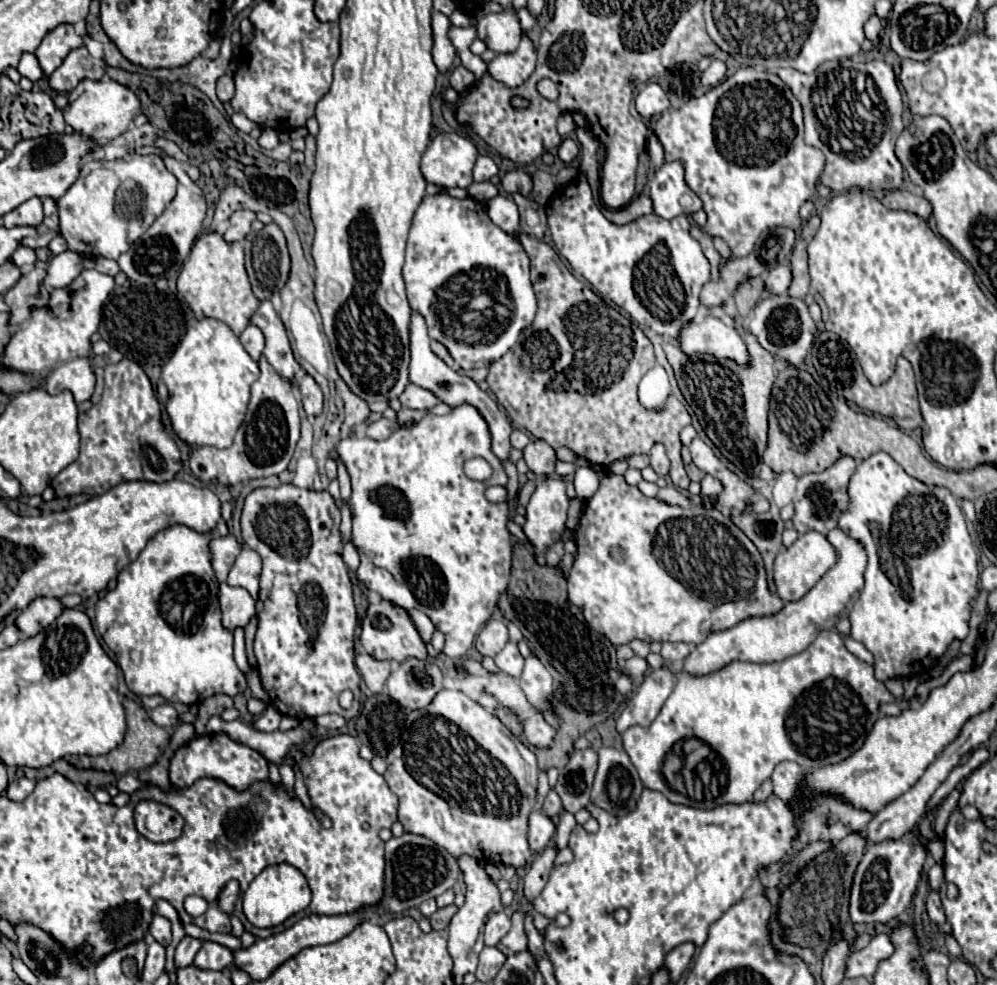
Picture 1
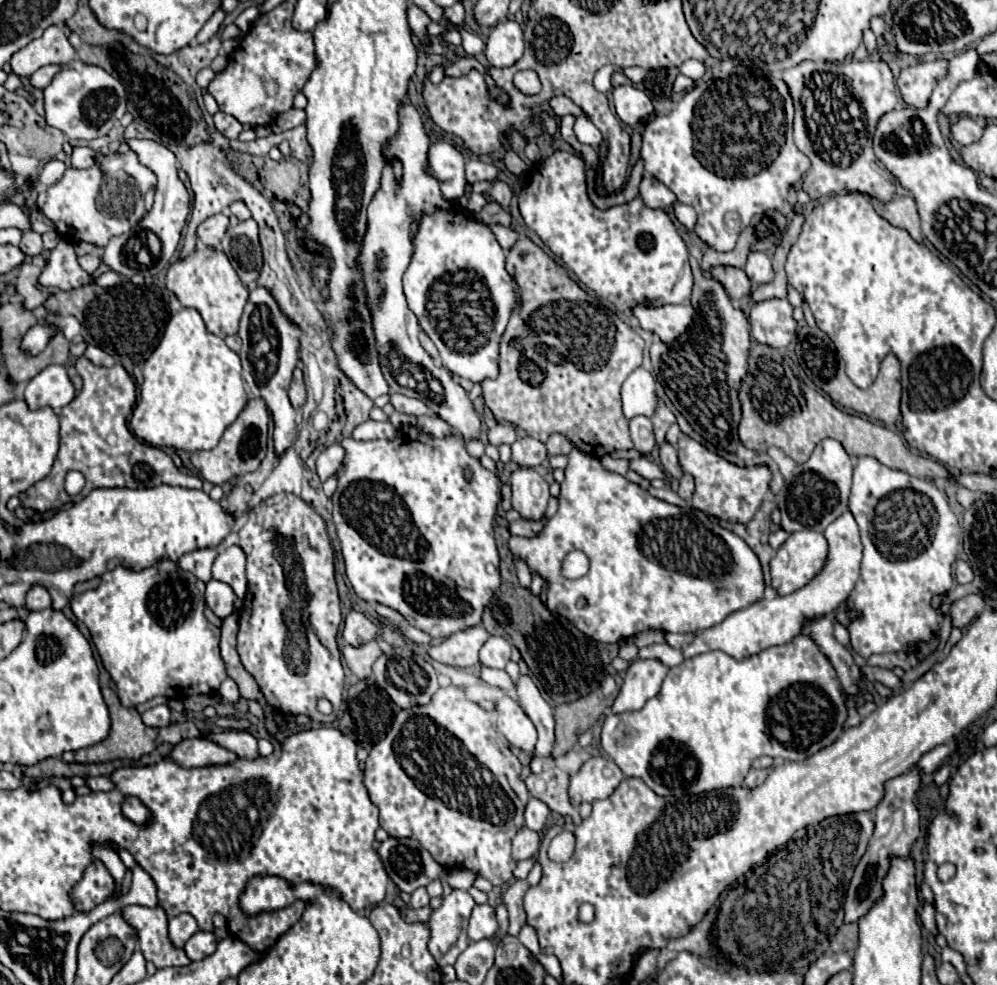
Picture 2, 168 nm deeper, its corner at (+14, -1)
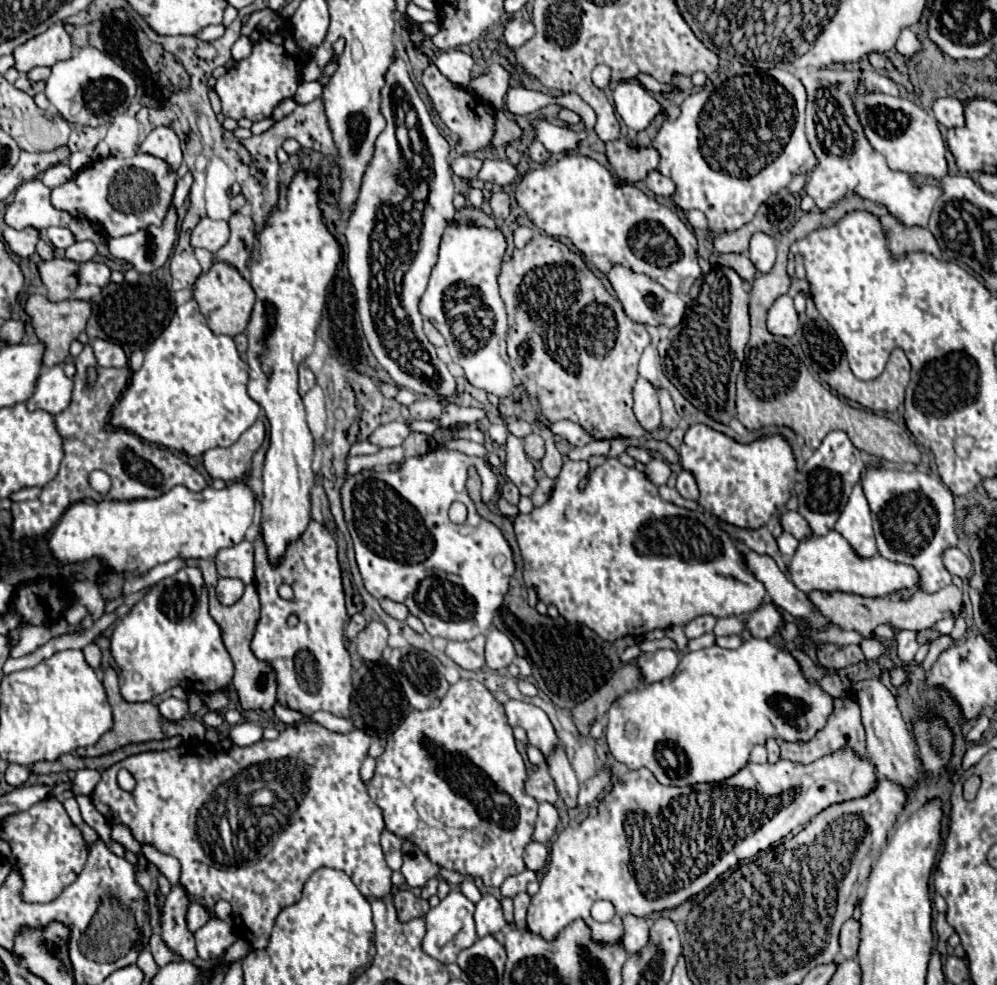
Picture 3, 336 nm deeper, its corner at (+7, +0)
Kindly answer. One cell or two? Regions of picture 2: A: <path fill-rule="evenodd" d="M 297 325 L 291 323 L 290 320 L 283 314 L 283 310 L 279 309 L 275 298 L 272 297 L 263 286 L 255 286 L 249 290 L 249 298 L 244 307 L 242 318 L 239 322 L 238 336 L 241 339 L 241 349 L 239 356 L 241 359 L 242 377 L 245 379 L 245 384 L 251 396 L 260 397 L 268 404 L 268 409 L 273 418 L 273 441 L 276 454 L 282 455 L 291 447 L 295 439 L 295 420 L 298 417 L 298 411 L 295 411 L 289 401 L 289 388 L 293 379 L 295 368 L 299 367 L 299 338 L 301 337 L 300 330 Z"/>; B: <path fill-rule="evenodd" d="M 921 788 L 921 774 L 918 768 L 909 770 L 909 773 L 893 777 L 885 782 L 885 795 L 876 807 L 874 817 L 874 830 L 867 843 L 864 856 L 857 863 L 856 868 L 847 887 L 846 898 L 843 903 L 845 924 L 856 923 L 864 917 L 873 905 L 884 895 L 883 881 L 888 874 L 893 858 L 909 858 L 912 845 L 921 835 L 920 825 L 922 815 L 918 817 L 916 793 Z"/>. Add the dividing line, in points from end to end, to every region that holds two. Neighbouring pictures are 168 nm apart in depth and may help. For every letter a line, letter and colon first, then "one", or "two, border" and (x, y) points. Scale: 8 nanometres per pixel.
A: one
B: one

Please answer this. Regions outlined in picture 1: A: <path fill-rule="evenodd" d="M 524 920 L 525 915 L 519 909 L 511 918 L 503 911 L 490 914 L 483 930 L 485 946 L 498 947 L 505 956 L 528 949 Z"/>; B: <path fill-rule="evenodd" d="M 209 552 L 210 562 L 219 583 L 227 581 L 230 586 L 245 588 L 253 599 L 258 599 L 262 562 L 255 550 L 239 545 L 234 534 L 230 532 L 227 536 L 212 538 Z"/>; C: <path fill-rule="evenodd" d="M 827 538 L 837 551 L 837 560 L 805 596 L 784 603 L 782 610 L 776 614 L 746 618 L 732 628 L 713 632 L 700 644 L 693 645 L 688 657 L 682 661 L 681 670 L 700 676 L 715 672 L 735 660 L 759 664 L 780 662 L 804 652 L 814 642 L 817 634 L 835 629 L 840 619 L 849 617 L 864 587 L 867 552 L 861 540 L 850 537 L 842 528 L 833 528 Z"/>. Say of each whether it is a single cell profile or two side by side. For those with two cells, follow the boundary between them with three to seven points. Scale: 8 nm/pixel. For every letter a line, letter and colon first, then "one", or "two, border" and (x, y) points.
A: two, border (511, 918), (509, 929), (499, 940), (498, 946)
B: two, border (241, 546), (238, 555), (229, 568), (226, 576), (227, 580)
C: one

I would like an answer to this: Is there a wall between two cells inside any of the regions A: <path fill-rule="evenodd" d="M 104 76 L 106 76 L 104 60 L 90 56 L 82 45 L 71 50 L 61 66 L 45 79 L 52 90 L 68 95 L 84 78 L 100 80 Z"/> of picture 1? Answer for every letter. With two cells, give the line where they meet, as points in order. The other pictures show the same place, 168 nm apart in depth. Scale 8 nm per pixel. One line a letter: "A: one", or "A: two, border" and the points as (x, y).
A: one

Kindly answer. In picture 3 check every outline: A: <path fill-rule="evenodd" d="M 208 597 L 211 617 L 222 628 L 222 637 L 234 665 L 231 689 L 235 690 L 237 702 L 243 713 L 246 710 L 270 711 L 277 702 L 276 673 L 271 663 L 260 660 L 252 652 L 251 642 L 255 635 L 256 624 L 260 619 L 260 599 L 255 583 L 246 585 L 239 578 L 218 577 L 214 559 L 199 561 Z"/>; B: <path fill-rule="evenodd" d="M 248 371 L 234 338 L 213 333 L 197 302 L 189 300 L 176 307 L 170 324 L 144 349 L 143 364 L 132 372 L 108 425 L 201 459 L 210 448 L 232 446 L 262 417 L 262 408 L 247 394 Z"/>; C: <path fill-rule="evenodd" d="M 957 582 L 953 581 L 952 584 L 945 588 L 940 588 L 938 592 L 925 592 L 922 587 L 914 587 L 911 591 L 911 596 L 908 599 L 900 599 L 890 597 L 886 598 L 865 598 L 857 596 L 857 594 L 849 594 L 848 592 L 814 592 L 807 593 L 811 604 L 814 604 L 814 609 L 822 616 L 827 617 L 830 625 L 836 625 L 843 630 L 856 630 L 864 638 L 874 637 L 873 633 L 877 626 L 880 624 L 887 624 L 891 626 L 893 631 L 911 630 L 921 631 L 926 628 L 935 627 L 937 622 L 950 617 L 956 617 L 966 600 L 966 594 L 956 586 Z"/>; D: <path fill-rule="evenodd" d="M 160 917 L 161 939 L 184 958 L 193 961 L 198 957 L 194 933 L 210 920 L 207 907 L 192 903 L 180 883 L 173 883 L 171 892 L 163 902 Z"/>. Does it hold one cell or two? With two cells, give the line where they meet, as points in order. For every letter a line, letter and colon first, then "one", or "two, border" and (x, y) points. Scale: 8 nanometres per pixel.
A: two, border (218, 577), (215, 584), (215, 595), (224, 605), (230, 605), (236, 601), (246, 585)
B: one
C: one
D: two, border (191, 902), (187, 907), (185, 918), (187, 927), (193, 933)

